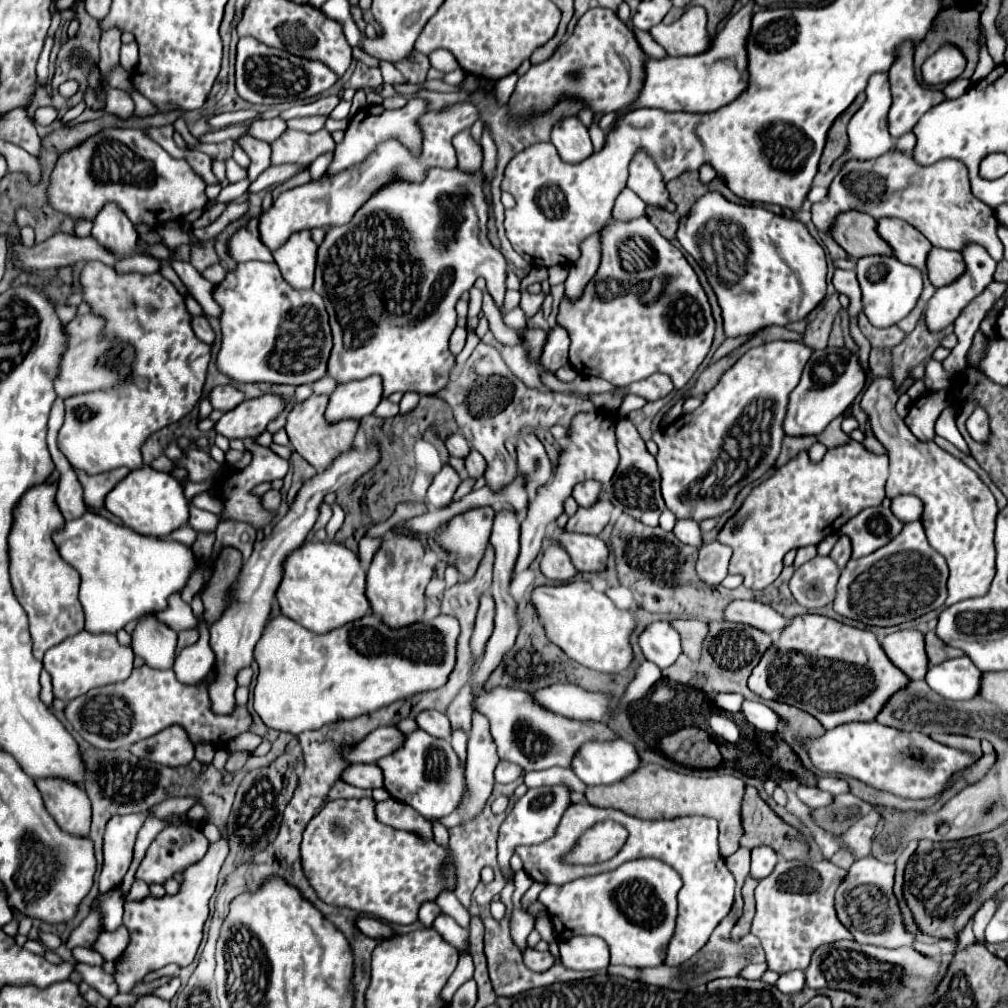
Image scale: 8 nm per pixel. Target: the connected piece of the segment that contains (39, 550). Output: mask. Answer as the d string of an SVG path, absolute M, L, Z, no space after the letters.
M49 478L31 486L13 510L13 528L9 534L11 582L29 616L33 654L37 660L43 660L43 654L51 646L83 630L83 610L77 600L79 574L59 558L59 552L51 542L51 534L55 534L55 530L63 530L65 526L65 518L59 514L59 506L55 506L57 486L59 480L49 482Z

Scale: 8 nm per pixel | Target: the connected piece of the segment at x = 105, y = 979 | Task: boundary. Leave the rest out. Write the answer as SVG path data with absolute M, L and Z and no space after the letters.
M77 964L75 966L77 972L83 976L83 980L95 988L101 996L105 996L107 1000L111 1000L119 990L117 990L117 982L113 976L105 974L99 966L89 966L89 964Z

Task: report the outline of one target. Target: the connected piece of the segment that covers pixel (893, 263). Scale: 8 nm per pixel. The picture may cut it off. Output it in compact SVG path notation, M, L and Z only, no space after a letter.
M865 256L857 260L857 280L863 290L863 314L875 328L891 328L901 322L913 308L923 290L921 272L913 266L901 264L889 256Z

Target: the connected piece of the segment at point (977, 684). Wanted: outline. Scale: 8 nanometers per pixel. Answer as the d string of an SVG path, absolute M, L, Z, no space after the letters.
M961 656L931 666L925 680L947 700L971 700L981 690L983 672L967 656Z

